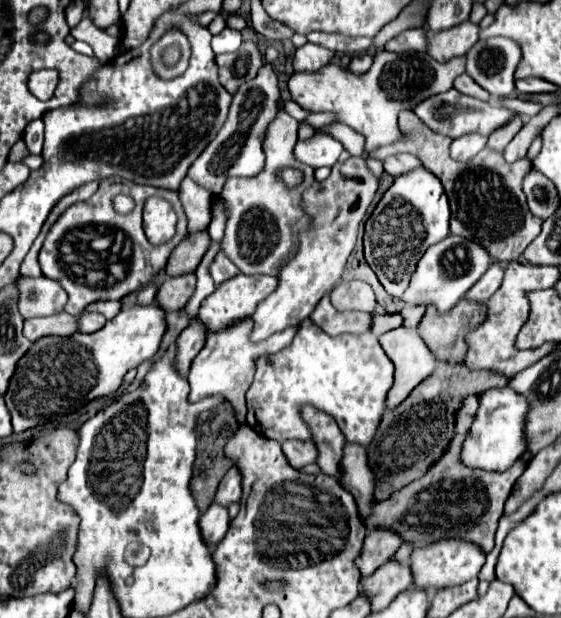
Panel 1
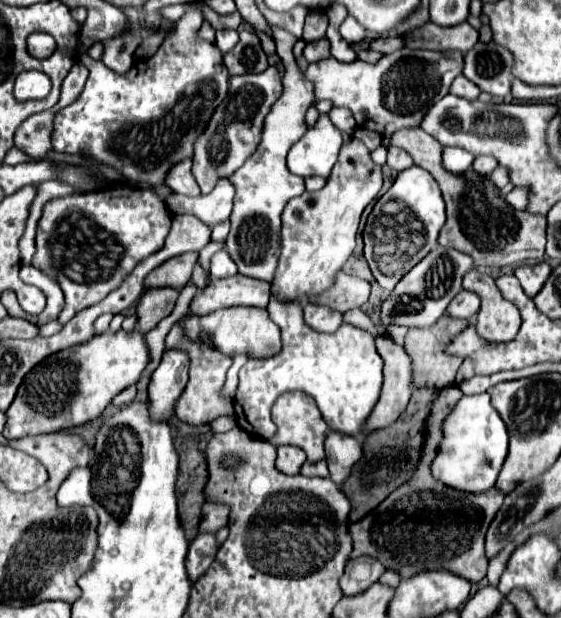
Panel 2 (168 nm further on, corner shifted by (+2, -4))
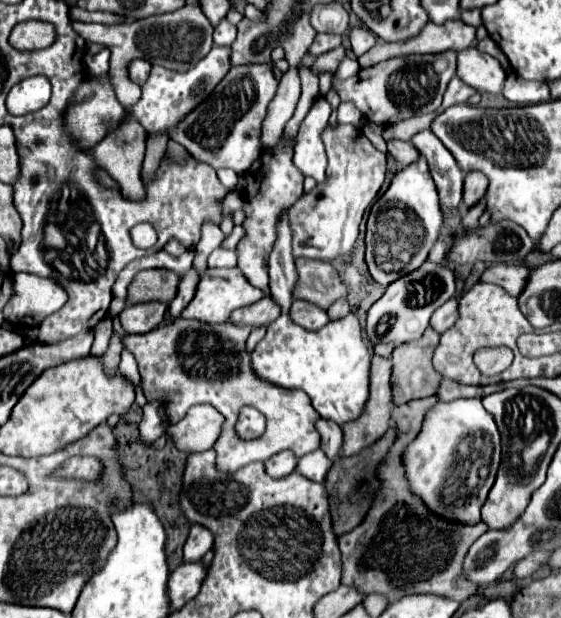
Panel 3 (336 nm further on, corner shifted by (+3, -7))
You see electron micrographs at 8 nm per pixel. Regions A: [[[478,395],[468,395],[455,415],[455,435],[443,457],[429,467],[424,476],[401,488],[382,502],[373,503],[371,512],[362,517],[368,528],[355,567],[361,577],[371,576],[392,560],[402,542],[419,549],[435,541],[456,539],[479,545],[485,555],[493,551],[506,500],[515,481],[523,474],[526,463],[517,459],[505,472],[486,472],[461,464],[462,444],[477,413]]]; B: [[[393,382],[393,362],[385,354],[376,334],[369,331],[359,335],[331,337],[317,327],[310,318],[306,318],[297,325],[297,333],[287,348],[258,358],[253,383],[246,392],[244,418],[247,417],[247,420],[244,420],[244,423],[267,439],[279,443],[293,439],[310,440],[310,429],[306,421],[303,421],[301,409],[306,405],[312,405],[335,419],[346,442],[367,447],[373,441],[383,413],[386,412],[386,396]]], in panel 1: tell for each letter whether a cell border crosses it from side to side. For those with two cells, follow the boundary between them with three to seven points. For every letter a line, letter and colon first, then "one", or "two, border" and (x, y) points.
A: two, border (368, 531), (373, 528), (383, 527), (395, 533), (402, 541)
B: one

